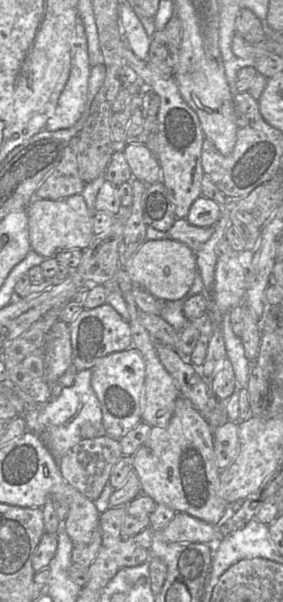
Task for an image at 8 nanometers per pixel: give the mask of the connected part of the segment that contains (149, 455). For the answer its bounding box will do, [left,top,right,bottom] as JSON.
[132,396,227,525]

